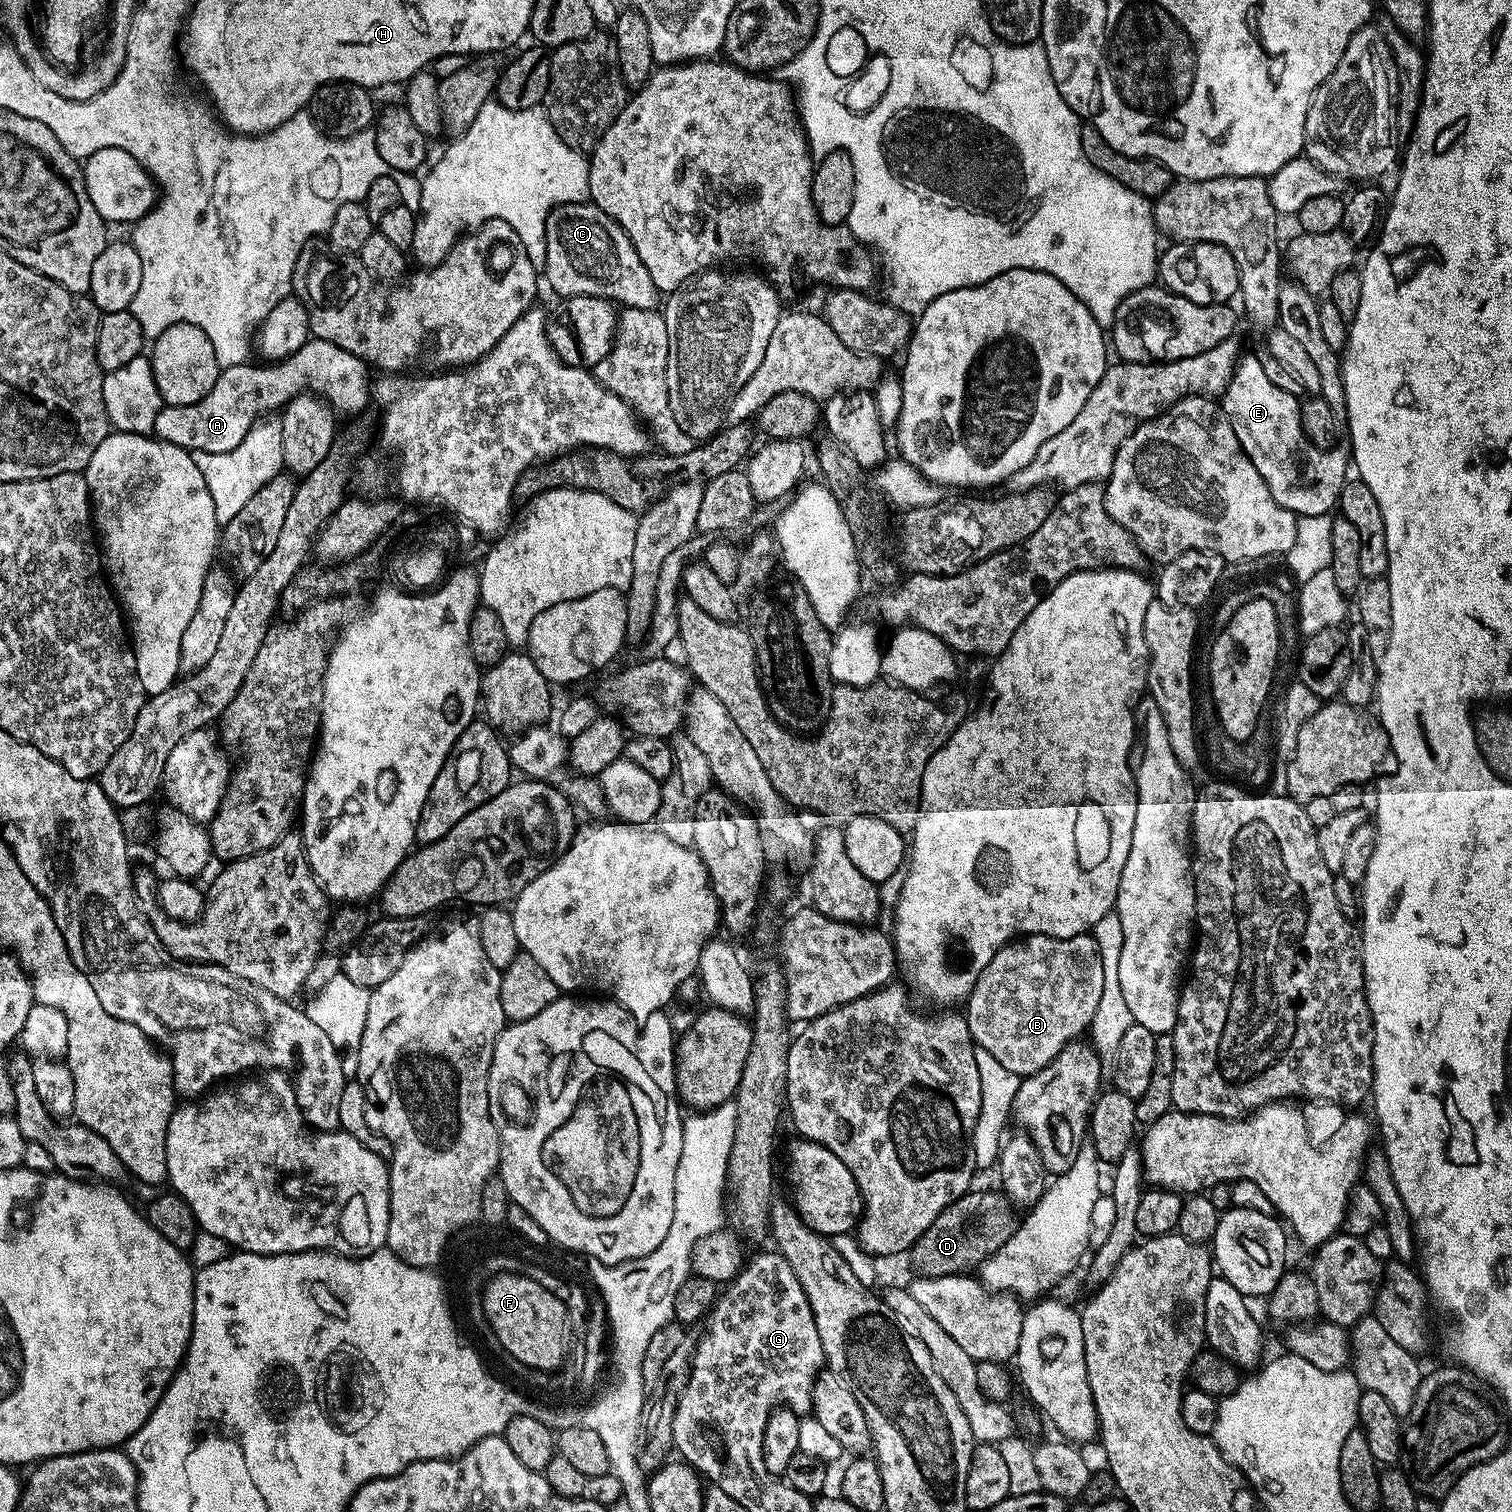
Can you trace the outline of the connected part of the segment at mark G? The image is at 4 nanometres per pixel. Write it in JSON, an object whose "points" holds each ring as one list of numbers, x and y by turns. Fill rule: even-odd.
{"points":[[776,1250,764,1252,747,1261,741,1268,739,1276,723,1289,722,1295,710,1309,707,1317,708,1329,702,1332,697,1342,696,1351,692,1355,692,1366,689,1370,689,1378,680,1391,680,1399,677,1402,676,1412,673,1414,672,1443,675,1451,680,1451,679,1456,685,1463,692,1465,701,1477,709,1485,716,1485,730,1494,731,1492,772,1492,772,1488,778,1484,777,1477,764,1471,764,1451,762,1450,762,1434,766,1430,768,1415,773,1408,784,1405,792,1409,797,1416,804,1418,812,1412,812,1391,816,1385,816,1378,820,1375,826,1364,826,1357,822,1350,822,1338,818,1338,818,1326,814,1326,814,1314,810,1310,810,1302,803,1292,802,1284,795,1277,794,1270,784,1256]]}

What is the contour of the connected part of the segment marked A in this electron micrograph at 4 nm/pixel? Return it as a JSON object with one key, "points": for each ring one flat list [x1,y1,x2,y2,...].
{"points":[[208,393,193,405,170,405,161,408,152,432,155,439,165,440,167,444,179,448,186,448,191,453,222,454,239,446,242,438,246,438,246,434,255,423,257,419,254,417,240,416,240,412,236,412,236,400,212,400,212,395]]}

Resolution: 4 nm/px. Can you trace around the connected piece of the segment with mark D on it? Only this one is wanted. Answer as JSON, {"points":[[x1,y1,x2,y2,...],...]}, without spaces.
{"points":[[978,1188,969,1190,958,1199,951,1200,942,1210,942,1214,934,1218,934,1222,917,1238,910,1249,910,1257,912,1256,913,1262,916,1263,917,1273,920,1276,961,1275,975,1263,975,1266,982,1265,1010,1240,1019,1228,1018,1218,1013,1215,1016,1210,1009,1204,1008,1197,1003,1191,994,1190,978,1190]]}

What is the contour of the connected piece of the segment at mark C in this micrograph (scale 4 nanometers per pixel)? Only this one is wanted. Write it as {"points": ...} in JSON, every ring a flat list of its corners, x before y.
{"points":[[560,204,553,208,544,223,544,241,546,258,542,276,548,279,549,286,560,298,597,296,624,308,648,311,661,303,662,293,654,286,654,278,650,278,630,238,595,204]]}

